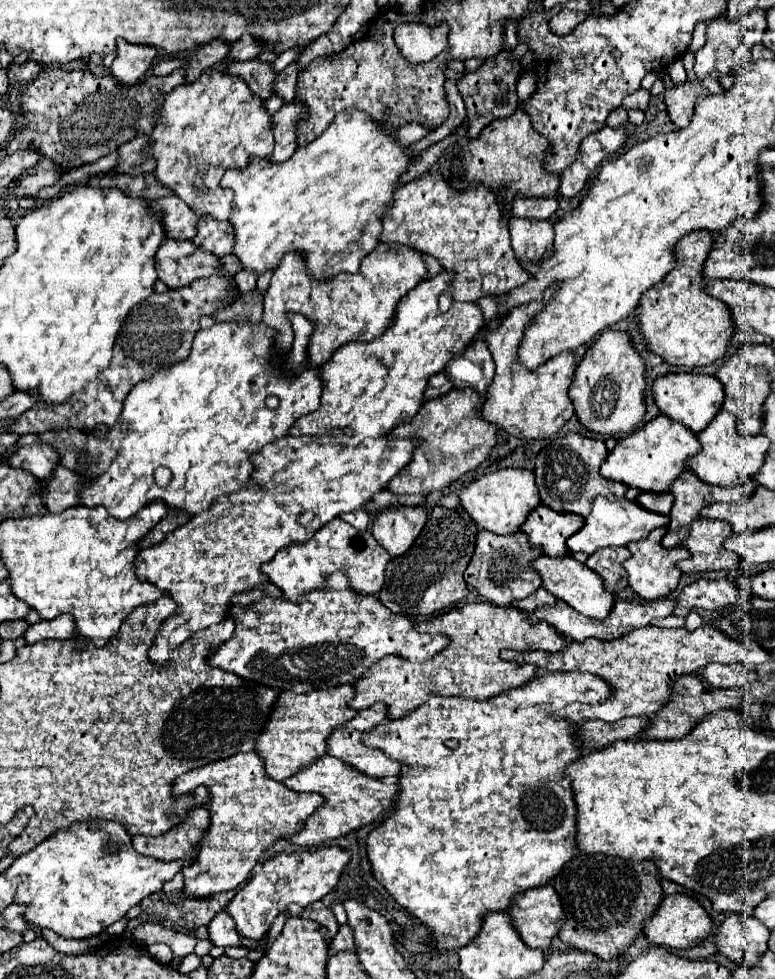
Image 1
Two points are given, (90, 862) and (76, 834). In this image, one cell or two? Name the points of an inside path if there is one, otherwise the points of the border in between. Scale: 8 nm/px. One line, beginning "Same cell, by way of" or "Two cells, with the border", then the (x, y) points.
Same cell, by way of (93, 843)

